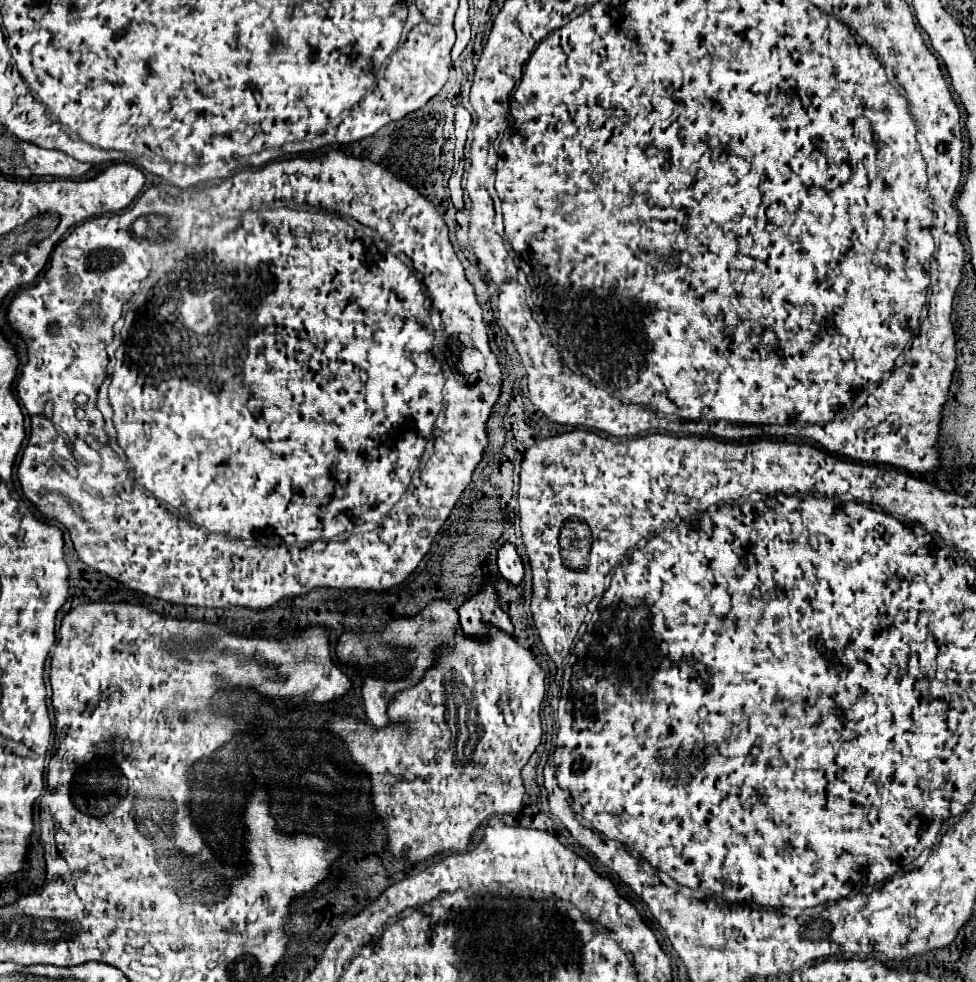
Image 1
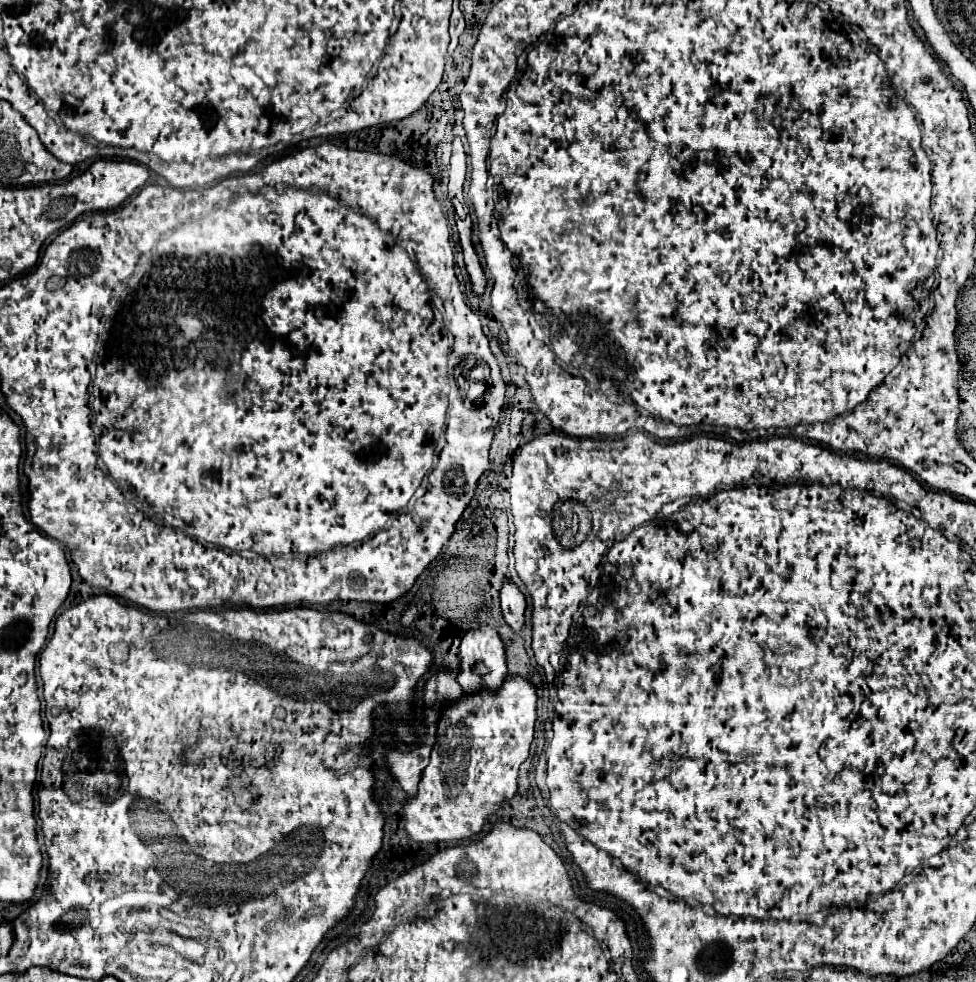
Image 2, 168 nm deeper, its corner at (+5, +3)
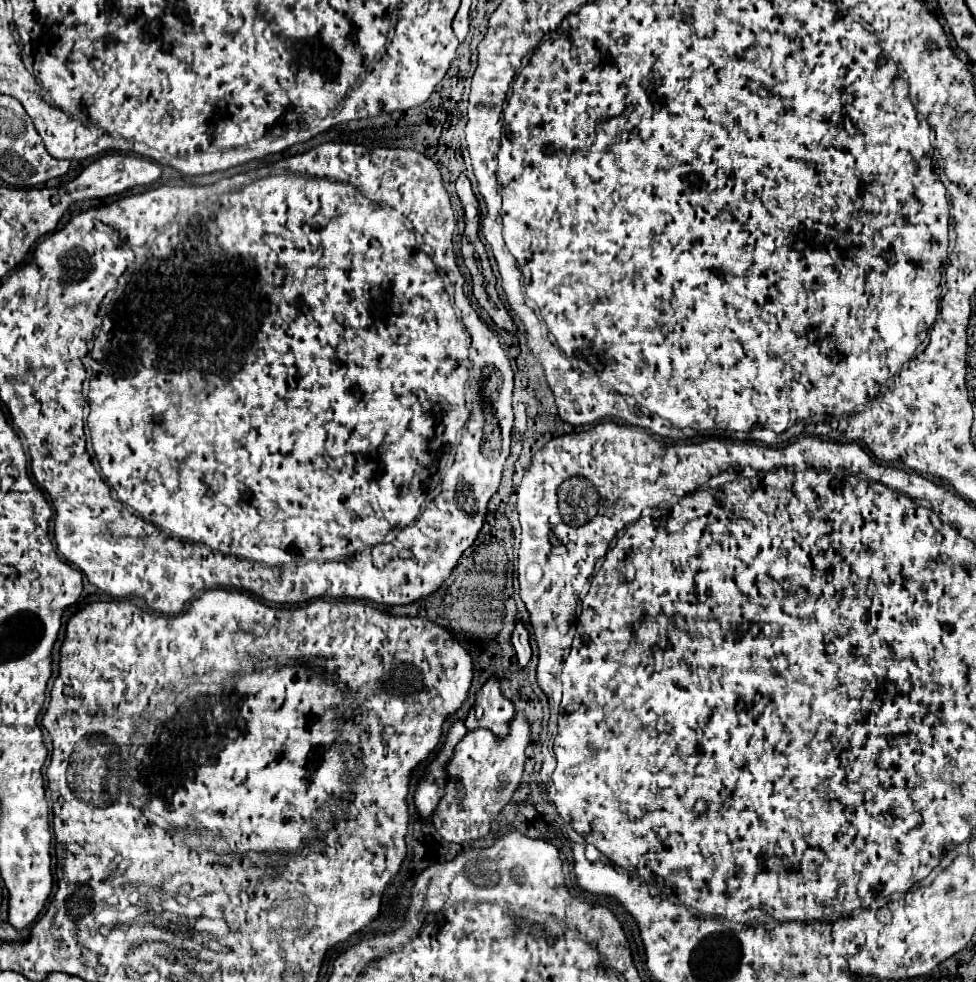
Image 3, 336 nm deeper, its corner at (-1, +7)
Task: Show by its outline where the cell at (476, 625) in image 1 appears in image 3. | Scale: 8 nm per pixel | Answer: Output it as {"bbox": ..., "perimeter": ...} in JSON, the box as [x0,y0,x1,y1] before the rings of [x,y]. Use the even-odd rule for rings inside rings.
{"bbox":[466,679,514,739],"perimeter":[[[490,679],[476,695],[476,707],[466,717],[466,729],[490,729],[498,739],[510,733],[510,721],[514,717],[514,705],[500,693],[500,681]]]}

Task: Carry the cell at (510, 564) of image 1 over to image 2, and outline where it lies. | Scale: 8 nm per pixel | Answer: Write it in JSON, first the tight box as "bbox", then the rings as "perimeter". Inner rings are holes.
{"bbox":[500,577,526,633],"perimeter":[[[506,577],[504,585],[500,589],[500,605],[502,605],[502,615],[504,619],[510,623],[510,627],[518,633],[522,629],[524,623],[524,609],[526,609],[526,601],[522,591],[518,589],[518,585]]]}

